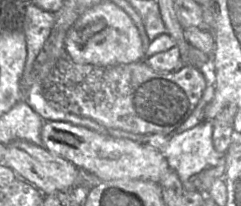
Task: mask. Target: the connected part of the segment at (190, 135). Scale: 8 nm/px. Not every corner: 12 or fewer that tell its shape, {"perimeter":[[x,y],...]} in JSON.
{"perimeter":[[208,85],[189,118],[172,134],[163,155],[182,183],[224,155],[212,141],[205,108]]}

